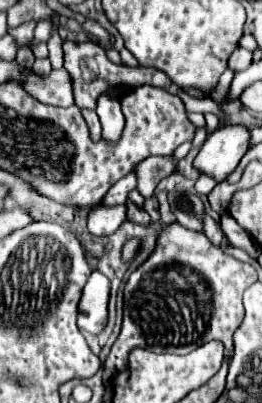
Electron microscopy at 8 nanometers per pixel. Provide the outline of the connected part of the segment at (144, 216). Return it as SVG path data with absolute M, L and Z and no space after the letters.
M127 201L125 205L127 207L126 218L129 222L141 224L141 226L151 226L153 224L153 220L151 220L149 214L142 207L131 201Z

